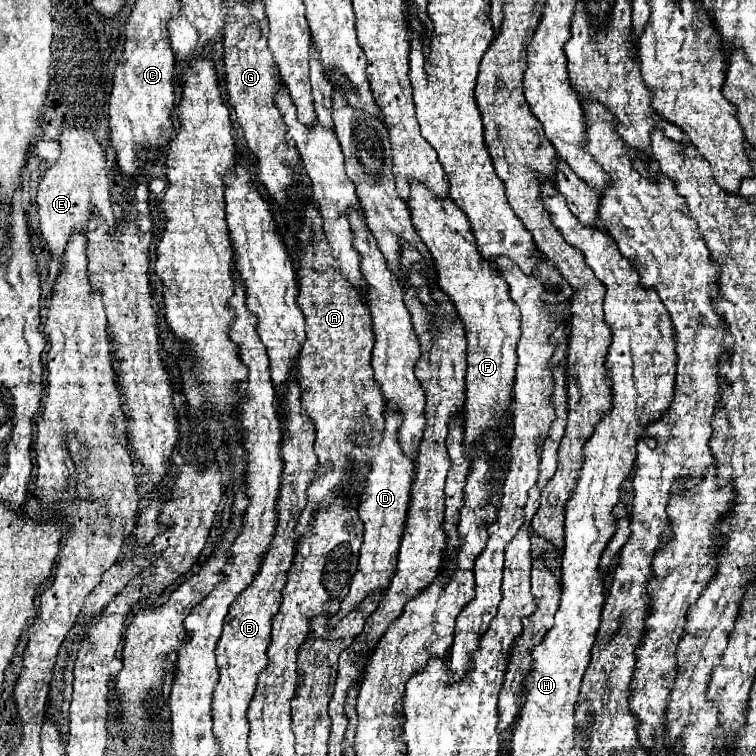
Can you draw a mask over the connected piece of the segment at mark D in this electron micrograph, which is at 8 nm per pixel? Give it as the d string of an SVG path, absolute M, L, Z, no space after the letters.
M385 410L385 432L383 440L379 444L379 450L371 462L371 472L367 476L367 486L361 496L361 506L359 506L359 518L365 524L365 540L361 546L361 558L357 572L351 582L351 590L341 602L341 610L333 616L333 624L341 620L347 612L351 612L361 600L369 596L373 590L387 588L391 582L393 572L397 570L397 552L399 552L399 542L403 536L403 526L405 526L405 516L409 508L409 490L415 474L415 464L409 460L397 442L397 430L401 424L401 416L397 416L391 410Z

